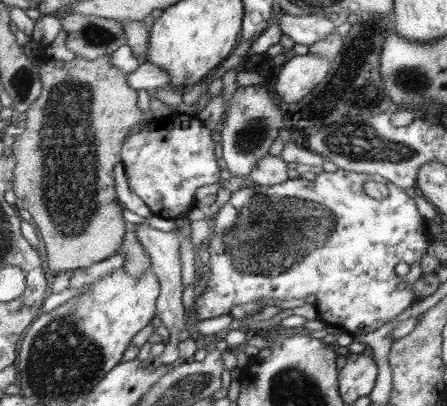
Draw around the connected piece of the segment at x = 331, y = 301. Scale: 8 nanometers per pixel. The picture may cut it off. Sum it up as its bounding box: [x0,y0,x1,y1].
[192,168,430,336]

